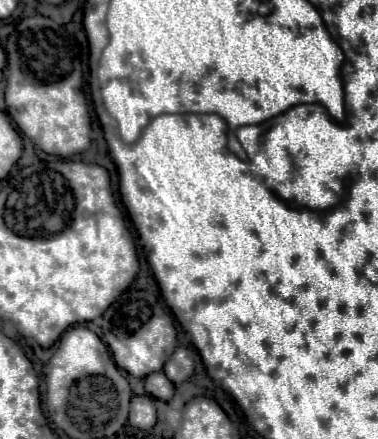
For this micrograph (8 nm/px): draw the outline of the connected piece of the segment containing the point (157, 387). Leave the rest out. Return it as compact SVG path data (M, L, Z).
M152 372L144 380L146 380L146 394L164 402L168 402L174 396L174 384L166 378L164 372Z

